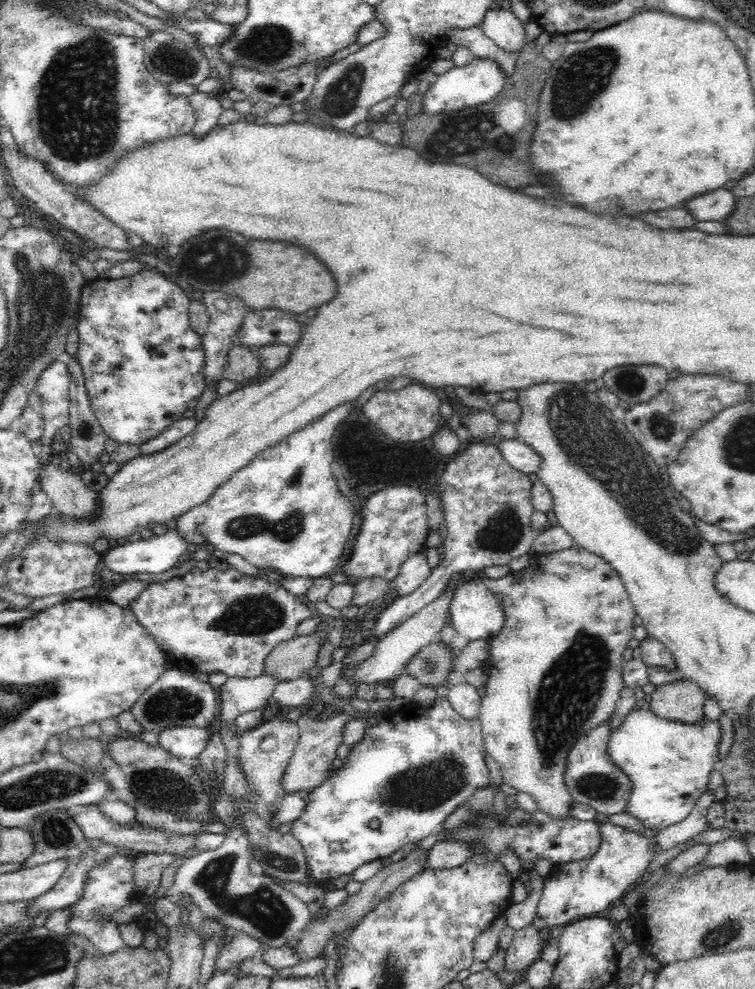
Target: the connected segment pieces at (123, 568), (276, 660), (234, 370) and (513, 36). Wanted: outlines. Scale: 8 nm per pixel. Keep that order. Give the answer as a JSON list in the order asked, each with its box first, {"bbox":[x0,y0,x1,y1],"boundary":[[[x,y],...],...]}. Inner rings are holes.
[{"bbox":[103,529,190,574],"boundary":[[[168,529],[166,533],[161,535],[152,535],[147,539],[139,539],[124,545],[114,545],[103,555],[104,567],[116,574],[140,574],[140,572],[148,572],[148,574],[160,574],[172,568],[178,560],[185,558],[190,550],[190,544],[186,542],[178,529]]]},{"bbox":[264,630,328,682],"boundary":[[[316,630],[308,636],[296,636],[287,642],[280,642],[264,662],[264,675],[280,682],[304,677],[317,663],[326,640],[328,634]]]},{"bbox":[223,344,261,386],"boundary":[[[236,344],[228,352],[228,358],[226,358],[224,364],[223,378],[238,382],[239,386],[242,386],[244,382],[252,380],[258,374],[260,367],[261,364],[255,349]]]},{"bbox":[480,9,526,52],"boundary":[[[490,9],[480,24],[484,34],[506,52],[521,52],[526,42],[525,24],[511,9]]]}]

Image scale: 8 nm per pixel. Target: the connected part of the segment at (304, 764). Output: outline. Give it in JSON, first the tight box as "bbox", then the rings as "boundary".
{"bbox":[281,712,351,795],"boundary":[[[336,712],[322,721],[312,719],[311,714],[304,713],[297,720],[300,733],[298,746],[281,778],[284,795],[288,792],[298,792],[298,790],[309,793],[324,782],[332,771],[331,766],[334,758],[337,757],[337,749],[342,744],[342,731],[349,720],[351,720],[350,715],[344,712]]]}

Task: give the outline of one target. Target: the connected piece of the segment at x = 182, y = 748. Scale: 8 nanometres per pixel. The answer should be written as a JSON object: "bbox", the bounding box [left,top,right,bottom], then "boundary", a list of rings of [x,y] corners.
{"bbox":[158,726,212,763],"boundary":[[[172,726],[159,732],[158,746],[174,757],[196,763],[212,733],[207,726]]]}

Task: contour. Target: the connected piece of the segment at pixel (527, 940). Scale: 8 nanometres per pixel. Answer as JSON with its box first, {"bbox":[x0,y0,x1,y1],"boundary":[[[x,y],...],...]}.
{"bbox":[504,924,543,972],"boundary":[[[531,924],[516,930],[513,939],[508,946],[504,959],[504,970],[506,972],[520,972],[528,969],[536,960],[538,954],[542,954],[543,947],[540,945],[538,929]]]}

